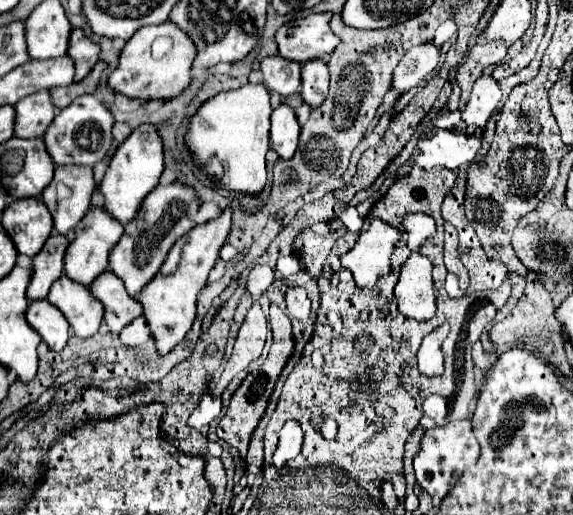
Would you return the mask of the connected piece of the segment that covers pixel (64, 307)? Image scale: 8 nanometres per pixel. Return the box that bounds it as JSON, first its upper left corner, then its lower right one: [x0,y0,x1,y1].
[47,274,103,338]

